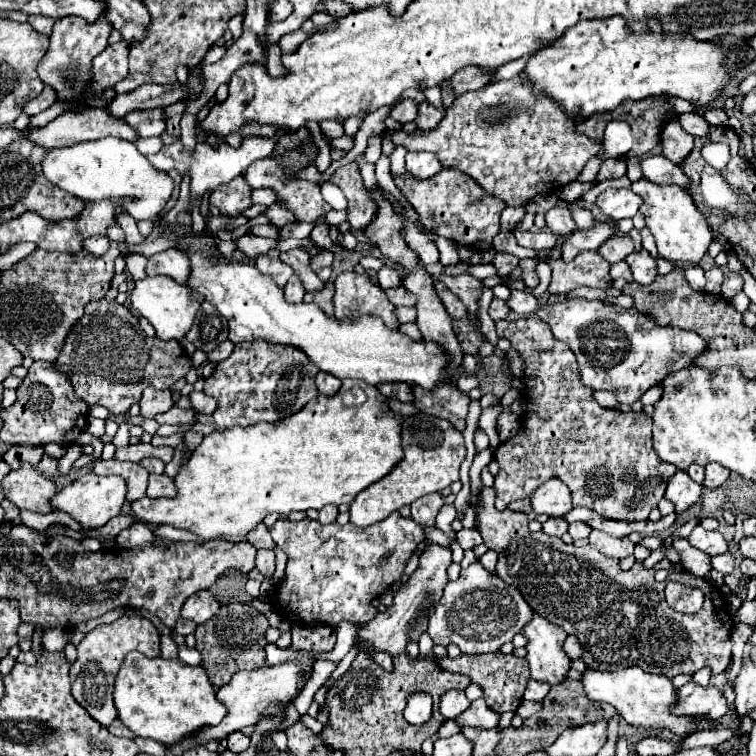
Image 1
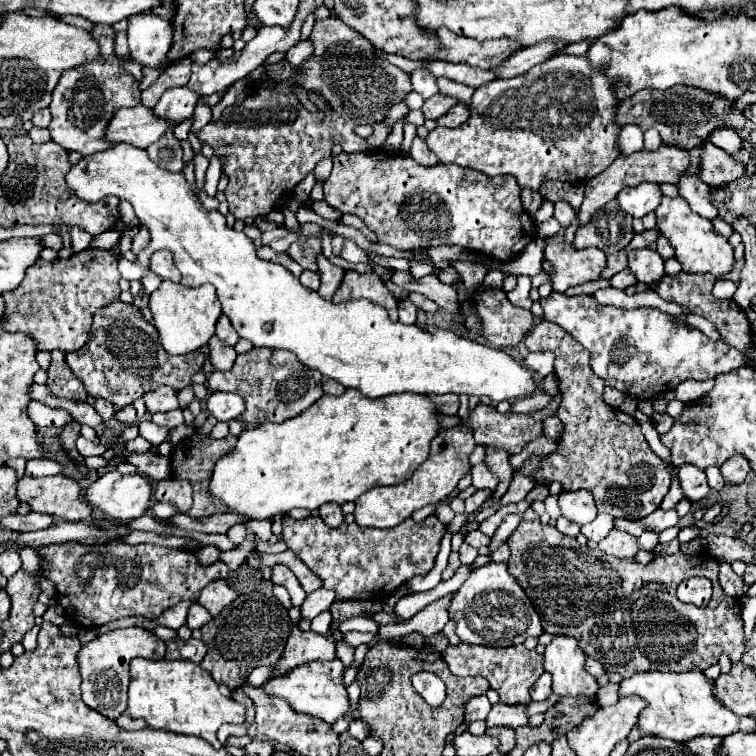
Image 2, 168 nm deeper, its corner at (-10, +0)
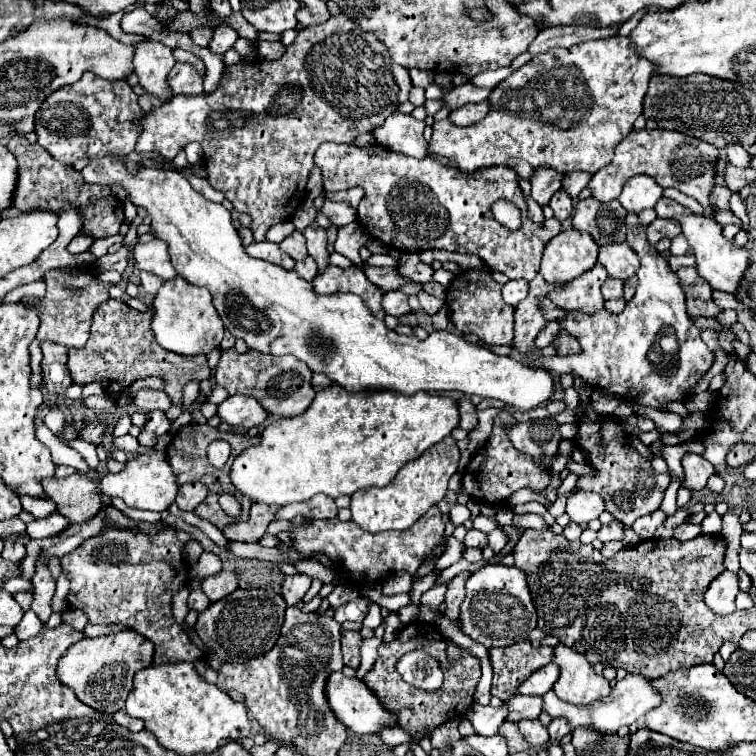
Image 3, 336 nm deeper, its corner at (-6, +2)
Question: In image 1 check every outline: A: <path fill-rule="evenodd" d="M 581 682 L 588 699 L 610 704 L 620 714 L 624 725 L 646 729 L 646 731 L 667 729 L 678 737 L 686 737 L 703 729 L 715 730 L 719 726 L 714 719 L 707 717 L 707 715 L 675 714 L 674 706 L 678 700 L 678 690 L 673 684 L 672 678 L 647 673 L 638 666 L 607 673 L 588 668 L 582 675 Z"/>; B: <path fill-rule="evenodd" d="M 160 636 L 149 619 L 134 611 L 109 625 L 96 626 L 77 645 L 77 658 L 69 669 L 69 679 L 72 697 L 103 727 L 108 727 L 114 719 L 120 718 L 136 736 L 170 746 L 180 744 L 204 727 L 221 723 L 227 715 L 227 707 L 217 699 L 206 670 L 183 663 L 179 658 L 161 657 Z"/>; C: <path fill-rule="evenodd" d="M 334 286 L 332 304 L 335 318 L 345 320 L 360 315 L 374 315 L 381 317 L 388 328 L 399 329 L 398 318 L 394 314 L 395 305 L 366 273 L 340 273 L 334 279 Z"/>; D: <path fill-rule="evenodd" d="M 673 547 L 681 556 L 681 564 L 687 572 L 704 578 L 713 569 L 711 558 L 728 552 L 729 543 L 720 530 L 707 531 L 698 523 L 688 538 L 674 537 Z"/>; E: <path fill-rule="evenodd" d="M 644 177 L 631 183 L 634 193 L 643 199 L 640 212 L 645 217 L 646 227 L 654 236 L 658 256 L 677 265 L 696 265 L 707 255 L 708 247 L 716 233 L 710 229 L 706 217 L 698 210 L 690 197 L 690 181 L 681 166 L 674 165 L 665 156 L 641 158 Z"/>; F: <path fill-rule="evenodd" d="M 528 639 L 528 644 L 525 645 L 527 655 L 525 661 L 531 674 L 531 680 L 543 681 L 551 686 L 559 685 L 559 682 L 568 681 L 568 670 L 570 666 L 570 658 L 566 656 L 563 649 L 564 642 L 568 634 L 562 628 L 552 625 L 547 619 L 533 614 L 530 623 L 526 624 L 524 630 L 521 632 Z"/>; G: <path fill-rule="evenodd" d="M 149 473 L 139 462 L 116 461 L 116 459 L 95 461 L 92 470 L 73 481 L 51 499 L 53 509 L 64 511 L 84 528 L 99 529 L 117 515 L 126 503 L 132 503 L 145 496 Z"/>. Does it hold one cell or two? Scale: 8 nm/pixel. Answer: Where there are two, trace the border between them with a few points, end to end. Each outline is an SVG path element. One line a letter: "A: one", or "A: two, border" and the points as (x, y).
A: one
B: two, border (160, 656), (148, 657), (138, 650), (131, 650), (121, 660), (112, 689), (117, 717)
C: one
D: two, border (687, 538), (692, 545), (711, 557)
E: two, border (643, 177), (657, 183), (677, 184), (685, 190)
F: one
G: two, border (91, 471), (100, 475), (117, 474), (121, 476), (126, 484), (126, 502)

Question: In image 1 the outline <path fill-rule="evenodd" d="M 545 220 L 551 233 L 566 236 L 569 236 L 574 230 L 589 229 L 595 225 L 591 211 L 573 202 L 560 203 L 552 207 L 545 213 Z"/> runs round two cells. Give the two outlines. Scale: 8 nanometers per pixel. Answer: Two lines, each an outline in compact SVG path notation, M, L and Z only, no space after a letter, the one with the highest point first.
M565 202L564 204L570 210L574 223L576 223L577 230L589 229L595 225L595 219L593 219L592 213L589 209L579 207L573 202Z
M564 203L552 207L545 213L546 226L551 233L558 233L569 236L574 230L577 230L570 210Z

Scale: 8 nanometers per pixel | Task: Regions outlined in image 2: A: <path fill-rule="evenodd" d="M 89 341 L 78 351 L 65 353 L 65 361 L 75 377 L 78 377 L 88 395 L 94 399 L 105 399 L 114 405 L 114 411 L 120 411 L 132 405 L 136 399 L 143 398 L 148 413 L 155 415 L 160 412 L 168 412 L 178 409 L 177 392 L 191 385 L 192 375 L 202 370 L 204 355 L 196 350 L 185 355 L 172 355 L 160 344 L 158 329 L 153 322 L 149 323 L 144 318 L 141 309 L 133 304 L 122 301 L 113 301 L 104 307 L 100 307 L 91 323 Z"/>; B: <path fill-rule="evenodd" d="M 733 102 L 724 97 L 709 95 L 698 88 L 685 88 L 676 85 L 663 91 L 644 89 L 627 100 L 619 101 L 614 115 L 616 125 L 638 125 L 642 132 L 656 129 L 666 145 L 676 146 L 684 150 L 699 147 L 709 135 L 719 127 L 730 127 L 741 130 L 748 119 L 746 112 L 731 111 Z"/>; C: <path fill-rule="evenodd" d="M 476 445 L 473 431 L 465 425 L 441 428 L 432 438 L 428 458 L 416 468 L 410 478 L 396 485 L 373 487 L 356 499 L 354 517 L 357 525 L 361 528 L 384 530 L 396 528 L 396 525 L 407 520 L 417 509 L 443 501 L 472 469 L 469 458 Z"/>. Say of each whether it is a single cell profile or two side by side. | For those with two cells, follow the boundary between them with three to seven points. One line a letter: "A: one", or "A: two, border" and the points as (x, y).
A: two, border (177, 391), (170, 386), (161, 385), (148, 391), (142, 397)
B: one
C: one

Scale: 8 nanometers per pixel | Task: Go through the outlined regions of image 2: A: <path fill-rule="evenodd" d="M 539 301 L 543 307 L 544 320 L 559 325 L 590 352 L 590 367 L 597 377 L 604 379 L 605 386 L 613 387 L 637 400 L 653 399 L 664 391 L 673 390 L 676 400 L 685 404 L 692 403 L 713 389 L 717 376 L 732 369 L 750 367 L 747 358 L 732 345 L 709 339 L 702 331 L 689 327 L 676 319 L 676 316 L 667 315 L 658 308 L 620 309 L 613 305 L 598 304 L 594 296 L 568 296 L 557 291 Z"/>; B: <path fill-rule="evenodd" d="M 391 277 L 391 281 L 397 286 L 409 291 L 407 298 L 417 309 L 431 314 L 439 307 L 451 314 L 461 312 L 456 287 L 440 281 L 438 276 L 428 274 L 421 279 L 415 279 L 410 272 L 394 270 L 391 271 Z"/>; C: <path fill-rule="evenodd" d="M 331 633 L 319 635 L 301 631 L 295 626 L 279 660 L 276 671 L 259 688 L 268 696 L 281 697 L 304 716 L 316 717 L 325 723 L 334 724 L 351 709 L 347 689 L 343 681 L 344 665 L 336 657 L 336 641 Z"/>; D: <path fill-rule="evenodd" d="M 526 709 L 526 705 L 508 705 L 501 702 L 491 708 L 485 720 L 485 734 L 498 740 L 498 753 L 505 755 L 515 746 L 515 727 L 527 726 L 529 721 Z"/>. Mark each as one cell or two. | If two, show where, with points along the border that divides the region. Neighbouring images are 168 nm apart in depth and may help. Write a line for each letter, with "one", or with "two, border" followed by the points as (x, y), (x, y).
A: two, border (714, 380), (685, 379), (681, 380), (673, 389)
B: two, border (409, 292), (420, 292), (431, 298), (439, 306)
C: two, border (336, 657), (332, 657), (329, 660), (311, 660), (272, 676)
D: two, border (487, 727), (503, 725), (514, 728)

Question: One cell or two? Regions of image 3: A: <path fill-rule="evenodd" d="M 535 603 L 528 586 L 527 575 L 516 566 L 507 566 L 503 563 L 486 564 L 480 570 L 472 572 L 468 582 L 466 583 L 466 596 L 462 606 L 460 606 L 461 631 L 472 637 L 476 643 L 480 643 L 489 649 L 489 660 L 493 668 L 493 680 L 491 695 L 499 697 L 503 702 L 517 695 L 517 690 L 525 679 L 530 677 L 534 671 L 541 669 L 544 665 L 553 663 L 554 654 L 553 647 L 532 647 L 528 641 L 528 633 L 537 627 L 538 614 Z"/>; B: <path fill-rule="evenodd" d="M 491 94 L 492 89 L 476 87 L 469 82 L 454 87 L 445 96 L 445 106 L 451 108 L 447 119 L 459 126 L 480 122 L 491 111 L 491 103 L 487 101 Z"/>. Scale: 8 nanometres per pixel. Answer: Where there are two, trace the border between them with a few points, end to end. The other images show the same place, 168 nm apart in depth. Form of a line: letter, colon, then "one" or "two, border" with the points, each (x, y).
A: two, border (527, 640), (508, 646), (489, 649)
B: two, border (486, 101), (466, 103), (451, 110)

